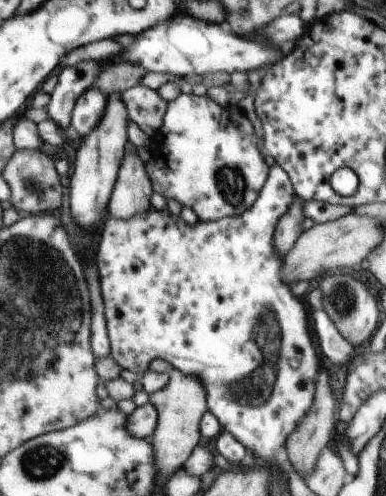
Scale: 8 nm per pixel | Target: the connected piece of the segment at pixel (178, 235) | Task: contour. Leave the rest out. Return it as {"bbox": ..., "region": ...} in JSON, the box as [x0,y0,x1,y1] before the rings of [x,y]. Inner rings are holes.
{"bbox":[98,163,319,464],"region":[[[275,163],[271,166],[269,177],[267,177],[267,185],[259,191],[257,199],[253,205],[246,209],[241,215],[235,217],[223,217],[217,221],[200,221],[194,225],[188,225],[181,217],[173,216],[168,209],[155,209],[151,207],[147,213],[137,215],[133,219],[115,219],[110,217],[105,221],[105,226],[101,235],[98,249],[99,271],[103,281],[103,295],[105,297],[108,325],[110,327],[110,336],[112,341],[113,356],[121,367],[125,370],[131,370],[143,376],[151,371],[151,364],[154,360],[163,359],[167,361],[171,367],[183,375],[193,375],[201,381],[203,389],[206,389],[209,402],[209,411],[215,414],[219,419],[223,430],[232,433],[235,439],[238,439],[248,450],[249,457],[259,462],[271,461],[276,464],[279,458],[283,456],[287,440],[293,435],[298,425],[302,423],[303,417],[310,412],[311,405],[314,404],[315,388],[317,387],[317,379],[319,373],[319,359],[317,353],[313,349],[313,341],[311,341],[311,333],[307,327],[307,313],[305,313],[305,305],[301,303],[301,299],[295,299],[291,295],[291,289],[287,287],[289,283],[283,281],[282,258],[279,251],[275,249],[274,235],[277,231],[278,224],[286,215],[290,206],[294,203],[297,194],[294,190],[293,182],[290,175]],[[271,321],[275,321],[279,325],[279,343],[271,341],[267,345],[267,335],[275,333],[275,329],[271,329]]]}

